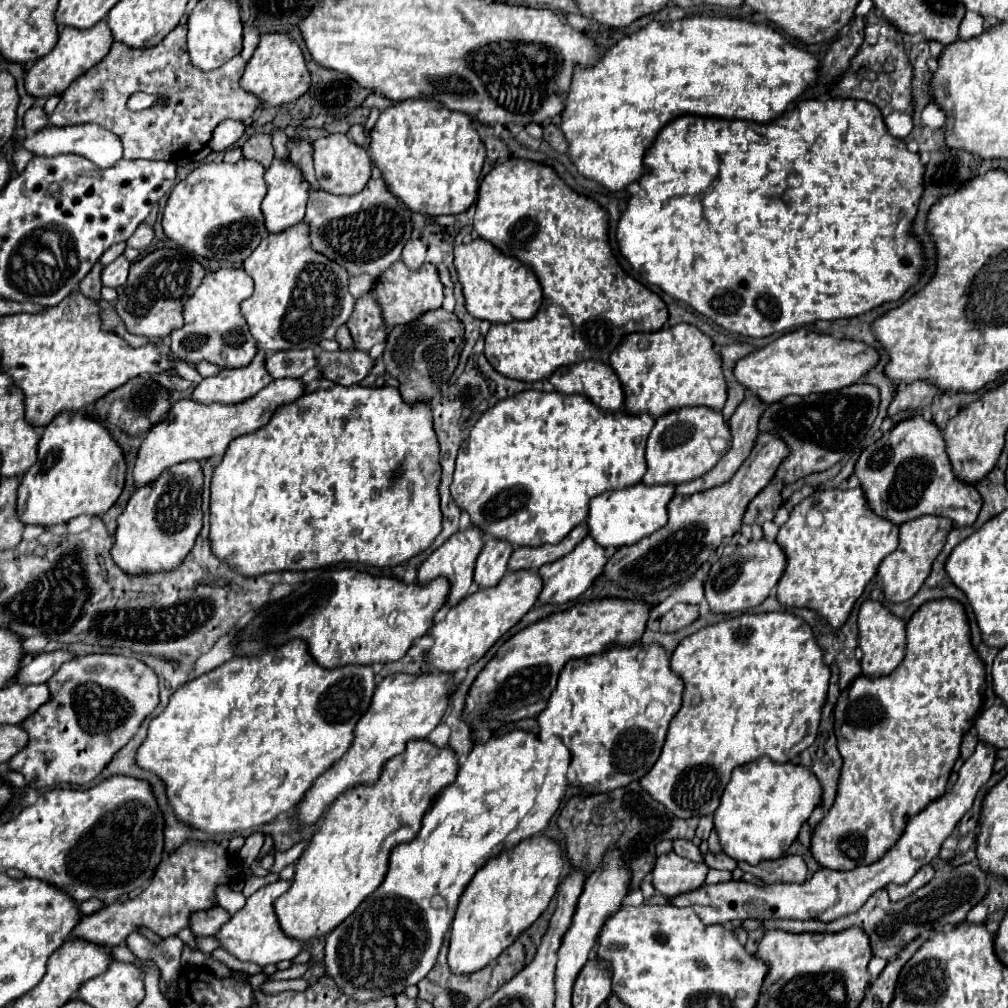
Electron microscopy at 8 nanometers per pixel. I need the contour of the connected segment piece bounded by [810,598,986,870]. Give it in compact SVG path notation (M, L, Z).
M932 600L922 604L912 618L906 624L906 656L900 662L900 666L888 674L888 676L880 676L880 678L870 678L870 676L858 676L846 690L842 690L836 708L834 708L834 732L838 738L838 752L842 756L842 770L840 770L840 780L838 780L838 790L836 790L836 798L832 808L828 810L828 814L818 822L818 826L812 832L812 842L810 842L810 852L816 858L818 864L822 864L824 868L832 868L832 870L850 870L856 866L864 866L864 864L872 864L876 860L880 860L886 850L898 840L898 836L902 834L906 822L918 814L922 808L926 808L932 800L936 800L938 796L942 796L946 792L946 782L948 776L952 772L952 766L956 762L956 758L960 756L960 742L962 742L962 734L966 730L972 728L974 718L980 710L982 704L982 686L984 686L984 664L982 660L976 656L972 644L970 644L970 628L966 622L966 614L960 602L956 600Z

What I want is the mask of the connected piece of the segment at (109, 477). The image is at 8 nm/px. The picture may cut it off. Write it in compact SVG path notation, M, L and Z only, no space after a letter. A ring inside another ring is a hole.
M60 412L46 428L38 442L38 462L24 474L18 488L16 514L24 524L38 524L50 528L54 524L66 524L70 518L88 514L100 516L118 500L126 478L126 462L122 450L112 440L106 428L88 420L80 412Z

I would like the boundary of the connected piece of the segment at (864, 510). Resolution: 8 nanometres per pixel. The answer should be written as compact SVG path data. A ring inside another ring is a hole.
M860 488L818 490L792 508L788 522L778 530L776 544L786 554L778 602L788 608L812 608L838 630L866 584L876 576L880 562L896 550L898 526L876 516L866 506Z

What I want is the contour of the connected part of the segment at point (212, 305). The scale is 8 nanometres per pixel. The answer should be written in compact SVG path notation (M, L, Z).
M220 268L208 272L194 296L184 304L184 326L170 334L172 352L190 364L210 362L222 368L248 366L256 354L256 346L240 314L240 302L250 298L252 290L254 282L242 268Z

